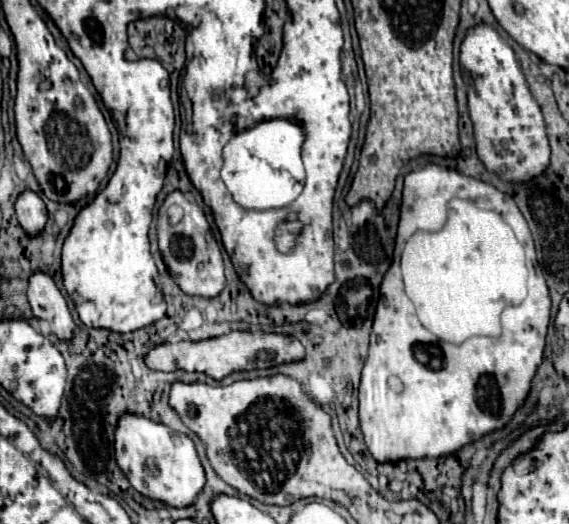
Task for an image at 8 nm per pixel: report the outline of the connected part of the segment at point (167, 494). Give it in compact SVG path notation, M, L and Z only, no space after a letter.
M125 412L117 420L115 458L137 492L169 506L189 506L205 484L205 472L191 438L135 412Z

